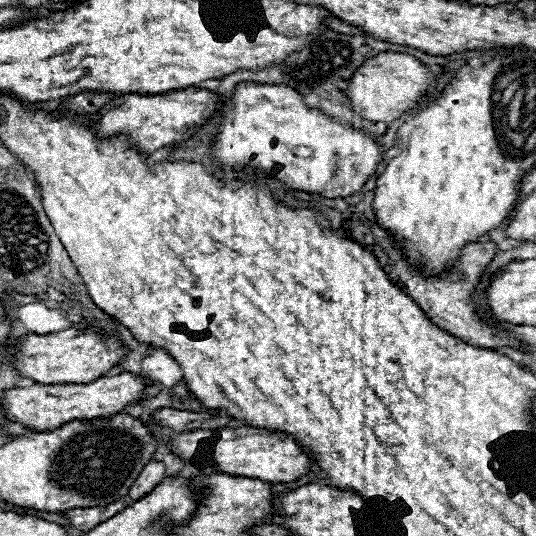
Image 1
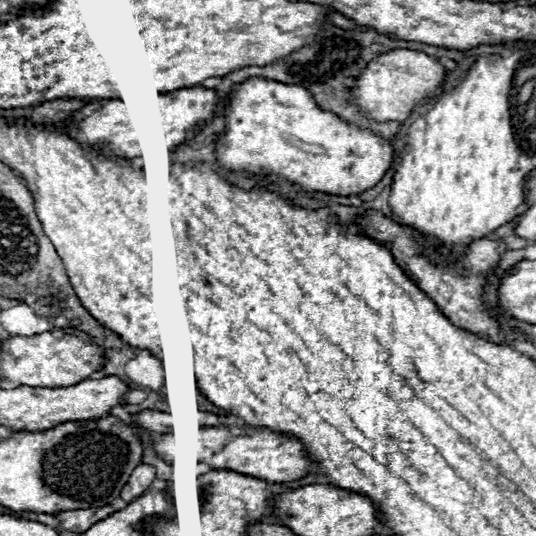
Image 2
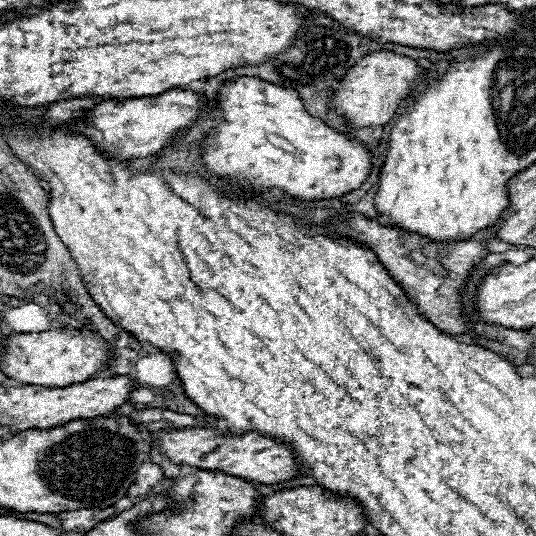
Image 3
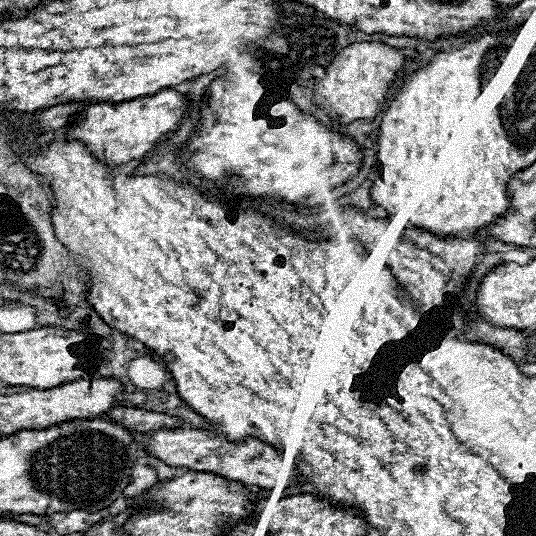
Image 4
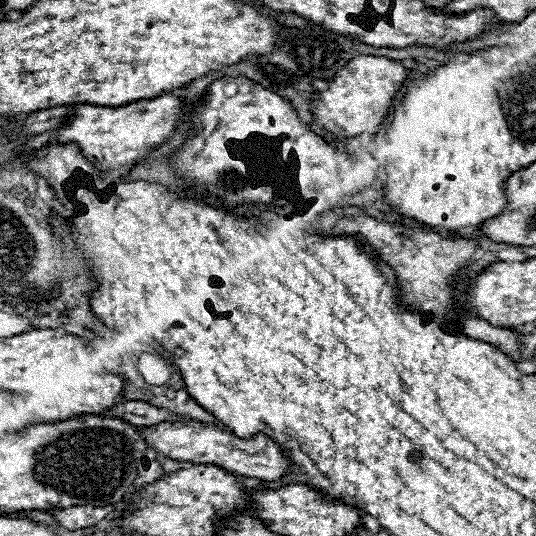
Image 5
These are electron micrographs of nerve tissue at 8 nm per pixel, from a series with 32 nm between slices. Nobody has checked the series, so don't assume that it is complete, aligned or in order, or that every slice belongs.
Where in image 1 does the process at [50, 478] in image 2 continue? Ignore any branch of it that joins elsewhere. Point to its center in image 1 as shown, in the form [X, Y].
[87, 464]

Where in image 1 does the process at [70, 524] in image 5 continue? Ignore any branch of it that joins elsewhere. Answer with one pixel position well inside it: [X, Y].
[84, 519]

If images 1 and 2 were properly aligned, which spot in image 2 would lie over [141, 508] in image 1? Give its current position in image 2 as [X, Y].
[133, 509]

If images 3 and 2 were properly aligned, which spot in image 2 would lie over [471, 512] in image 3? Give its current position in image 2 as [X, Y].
[489, 509]

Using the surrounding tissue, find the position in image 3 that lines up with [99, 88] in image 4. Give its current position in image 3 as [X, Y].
[103, 86]

